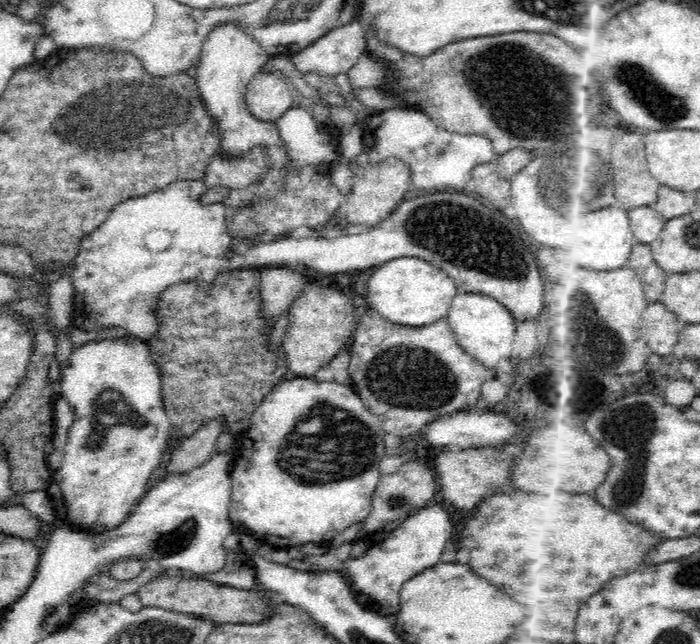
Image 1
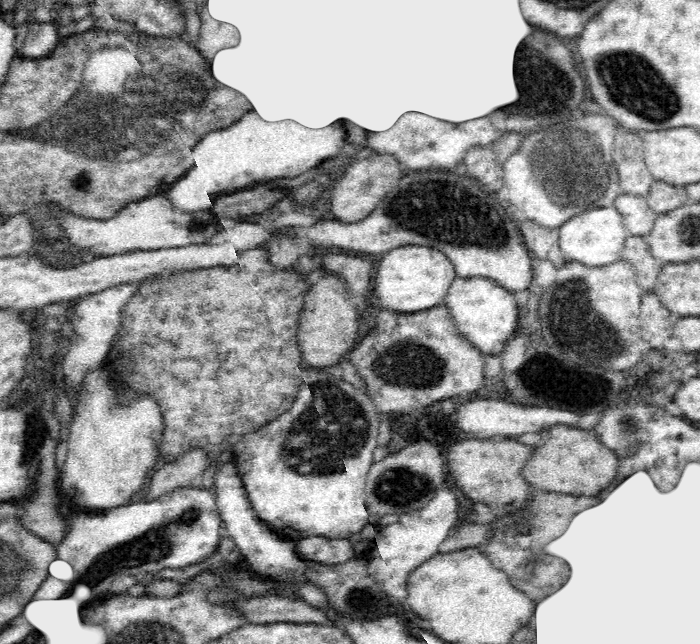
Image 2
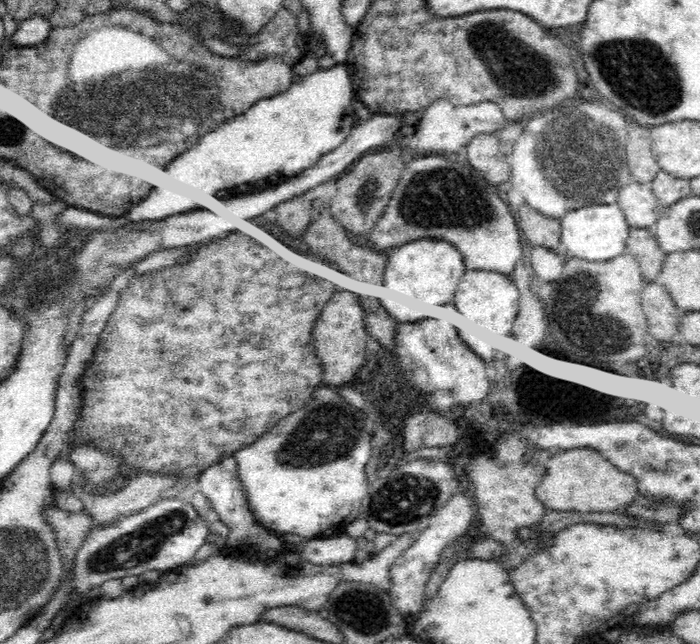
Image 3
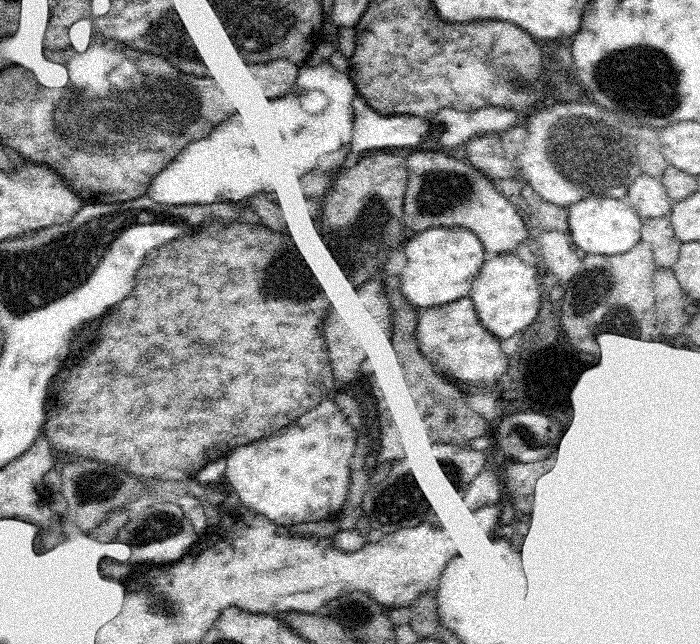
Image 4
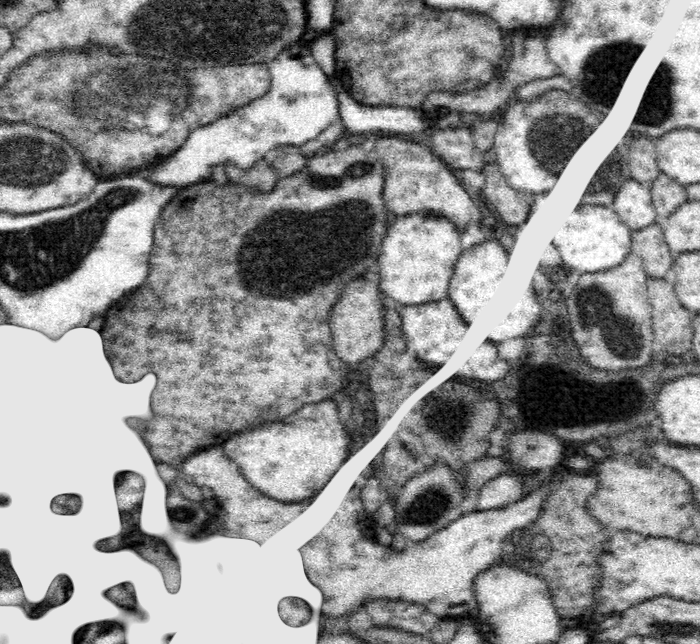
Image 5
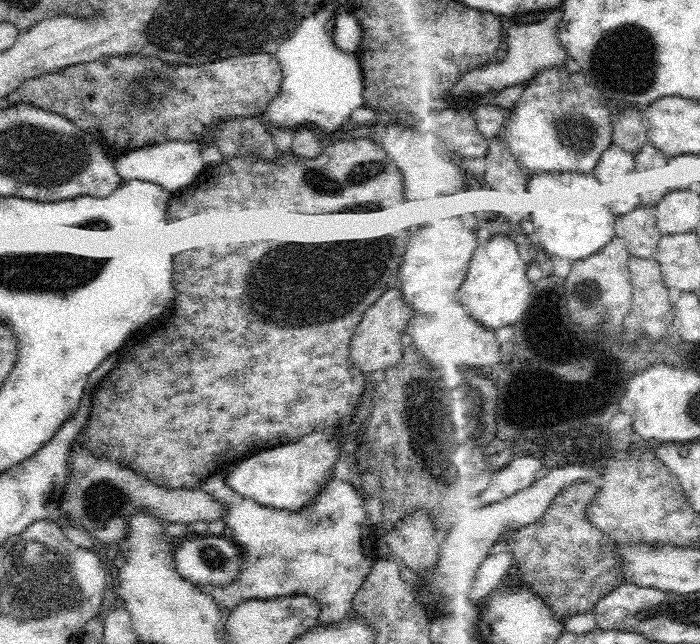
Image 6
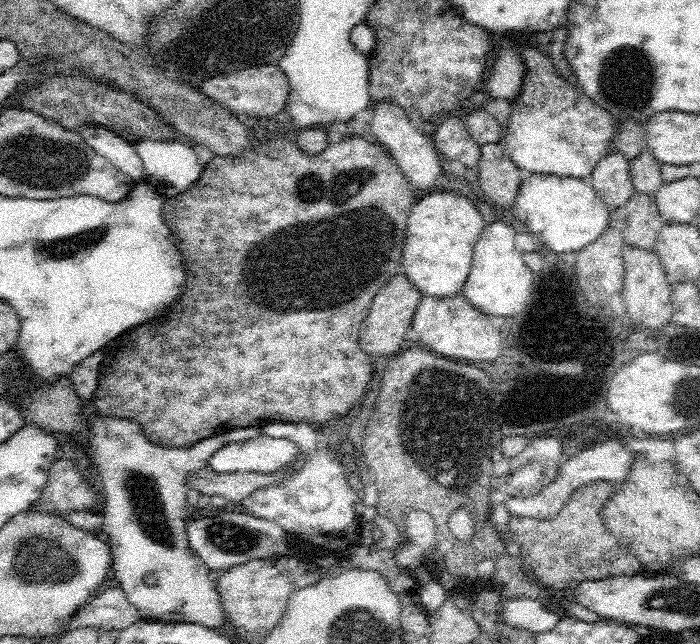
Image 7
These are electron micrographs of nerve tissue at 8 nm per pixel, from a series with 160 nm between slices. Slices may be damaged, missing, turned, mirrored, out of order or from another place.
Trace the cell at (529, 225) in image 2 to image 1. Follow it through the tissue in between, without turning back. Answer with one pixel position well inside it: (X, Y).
(554, 261)

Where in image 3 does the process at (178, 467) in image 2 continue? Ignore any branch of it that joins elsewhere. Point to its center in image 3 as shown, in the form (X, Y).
(139, 496)

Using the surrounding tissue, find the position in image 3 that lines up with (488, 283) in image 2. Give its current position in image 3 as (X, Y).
(494, 283)

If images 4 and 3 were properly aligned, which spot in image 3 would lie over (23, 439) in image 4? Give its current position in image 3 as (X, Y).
(38, 436)

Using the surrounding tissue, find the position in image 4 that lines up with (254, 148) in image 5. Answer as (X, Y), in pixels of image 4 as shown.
(257, 163)

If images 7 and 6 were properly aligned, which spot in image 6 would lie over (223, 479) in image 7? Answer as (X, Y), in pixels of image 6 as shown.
(225, 503)

